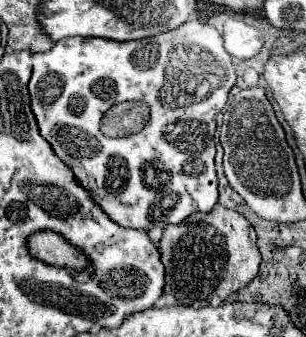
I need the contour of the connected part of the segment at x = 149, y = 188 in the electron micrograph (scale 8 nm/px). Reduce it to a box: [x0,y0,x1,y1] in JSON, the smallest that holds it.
[28,19,236,231]

